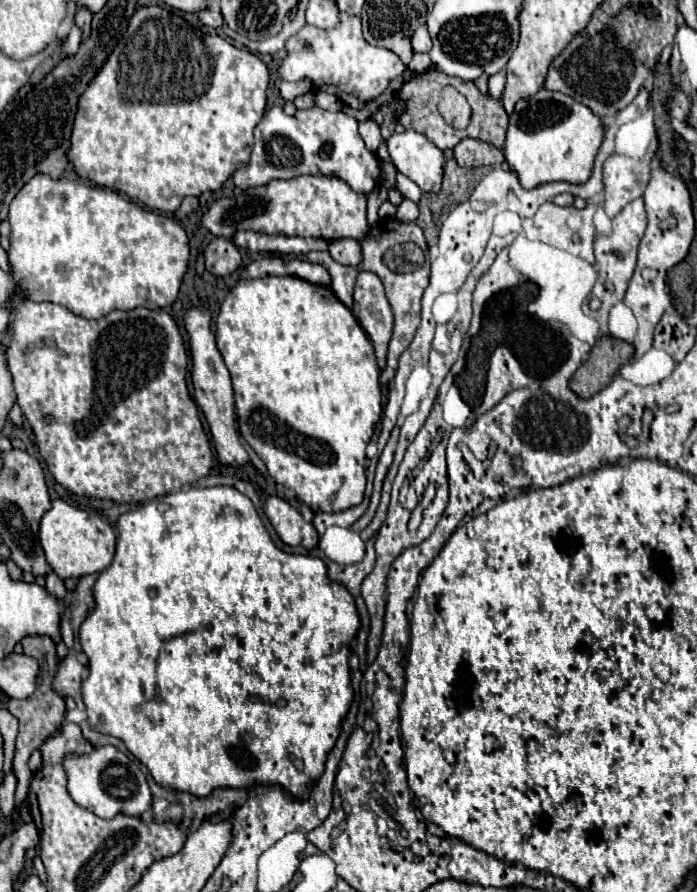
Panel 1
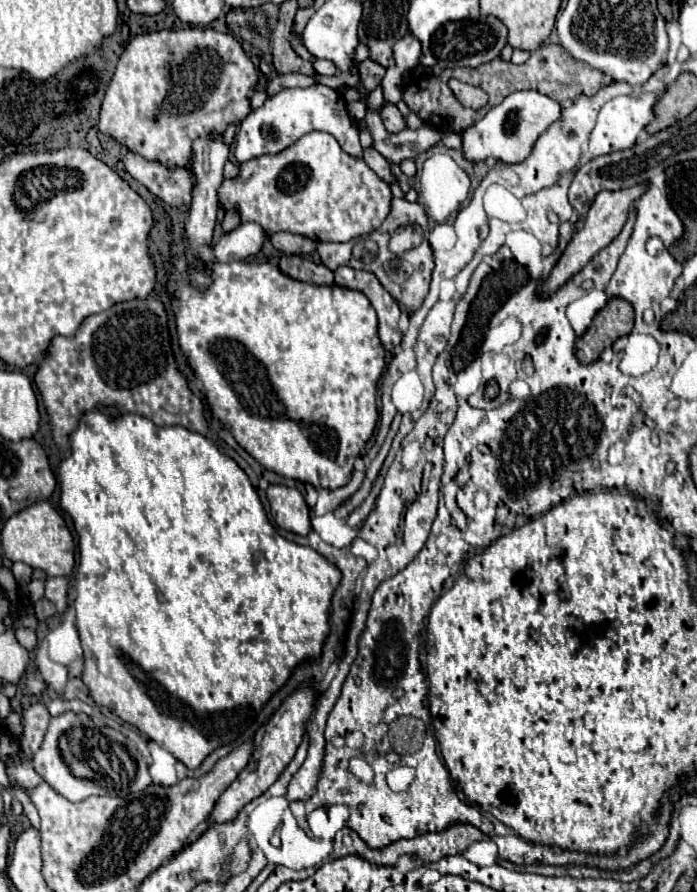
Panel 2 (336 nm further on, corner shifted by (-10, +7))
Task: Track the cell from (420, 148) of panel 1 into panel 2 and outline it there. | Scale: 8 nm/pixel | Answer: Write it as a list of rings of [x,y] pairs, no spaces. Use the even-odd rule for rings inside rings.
[[[384,101],[382,109],[380,109],[380,117],[382,117],[382,121],[384,121],[384,127],[386,127],[390,133],[398,133],[398,131],[404,129],[404,123],[406,123],[406,121],[404,121],[402,113],[398,111],[398,107],[396,107],[394,103]]]

